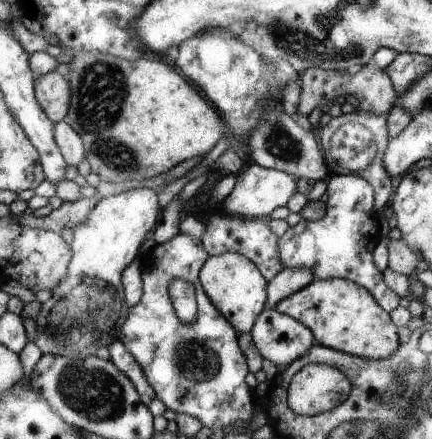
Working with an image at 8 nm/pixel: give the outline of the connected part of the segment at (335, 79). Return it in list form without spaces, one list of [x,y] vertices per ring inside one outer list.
[[[372,63],[341,72],[311,67],[299,74],[298,77],[301,102],[299,108],[297,108],[297,114],[303,114],[303,116],[309,116],[317,106],[329,107],[336,98],[345,97],[347,94],[352,94],[358,100],[359,105],[354,108],[355,112],[365,112],[365,114],[375,114],[375,116],[389,114],[397,102],[398,92],[393,79],[387,74],[386,70],[381,70]]]

